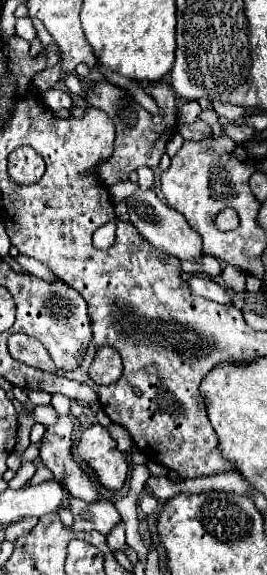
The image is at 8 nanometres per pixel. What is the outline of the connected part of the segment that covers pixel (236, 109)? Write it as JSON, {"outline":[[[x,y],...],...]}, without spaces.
{"outline":[[[213,102],[213,108],[215,108],[215,112],[219,116],[223,116],[223,118],[227,118],[231,122],[237,120],[237,118],[241,118],[243,112],[245,112],[243,106],[233,106],[233,104],[223,104],[223,102]]]}

